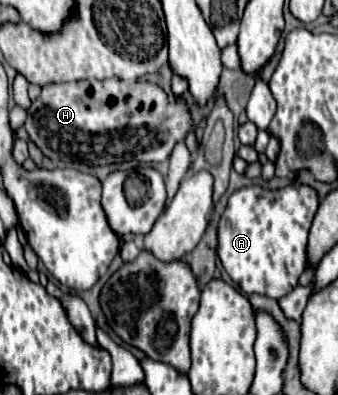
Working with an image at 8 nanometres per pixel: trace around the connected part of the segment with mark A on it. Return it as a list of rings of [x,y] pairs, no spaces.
[[[304,183],[270,191],[248,185],[234,191],[218,227],[218,255],[230,279],[248,295],[262,293],[272,299],[288,295],[308,263],[308,233],[318,211],[318,191]]]

